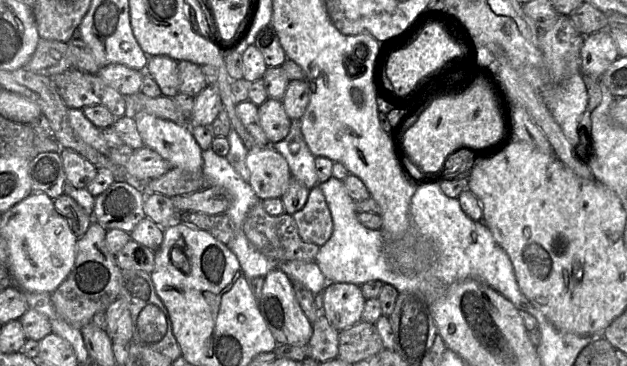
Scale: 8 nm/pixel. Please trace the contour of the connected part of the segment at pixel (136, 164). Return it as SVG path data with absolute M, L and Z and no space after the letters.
M144 146L134 150L123 168L129 176L140 182L146 182L164 175L172 167L158 153Z

